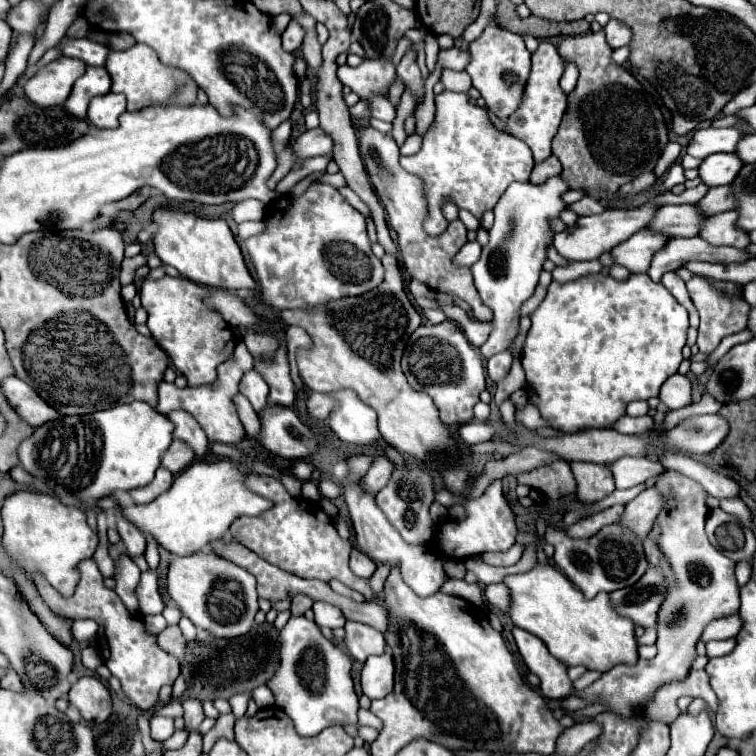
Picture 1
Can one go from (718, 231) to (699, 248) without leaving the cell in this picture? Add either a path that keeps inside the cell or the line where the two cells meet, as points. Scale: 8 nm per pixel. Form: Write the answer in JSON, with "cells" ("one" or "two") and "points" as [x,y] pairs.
{"cells":"two","points":[[699,235],[702,238],[705,238],[710,244],[713,244],[715,247],[733,245],[733,247],[736,248],[746,249]]}

